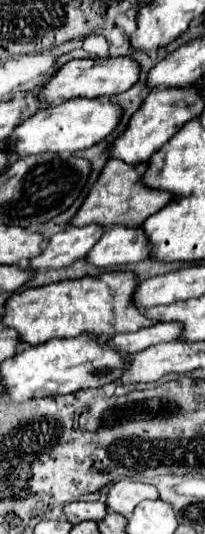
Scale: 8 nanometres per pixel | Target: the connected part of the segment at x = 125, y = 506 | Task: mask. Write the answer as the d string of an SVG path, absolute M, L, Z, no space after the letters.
M120 480L110 488L106 506L112 512L128 518L142 500L156 500L156 498L158 498L158 490L154 486L144 482L134 482L134 480Z

